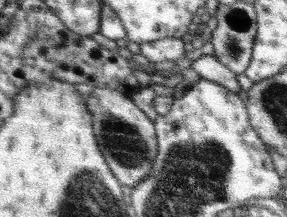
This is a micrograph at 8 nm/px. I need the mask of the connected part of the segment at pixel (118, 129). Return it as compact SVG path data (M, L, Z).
M94 87L94 92L86 99L86 103L92 115L98 147L120 183L132 188L149 177L159 147L158 133L154 133L155 123L120 91Z

